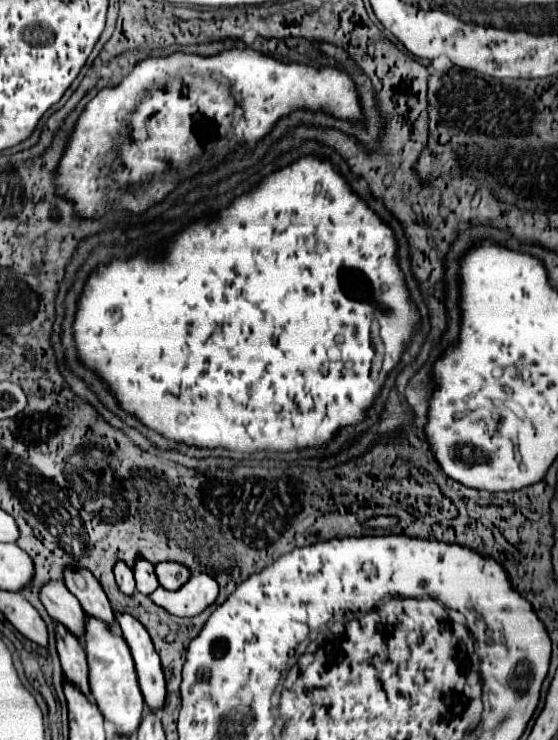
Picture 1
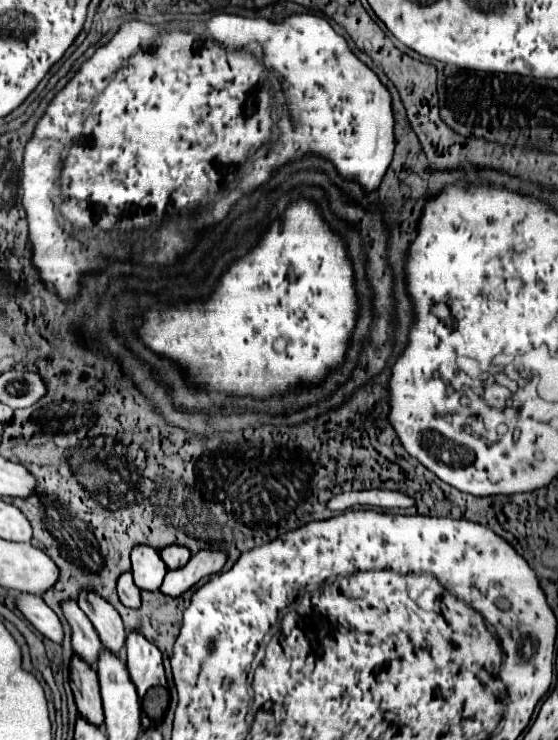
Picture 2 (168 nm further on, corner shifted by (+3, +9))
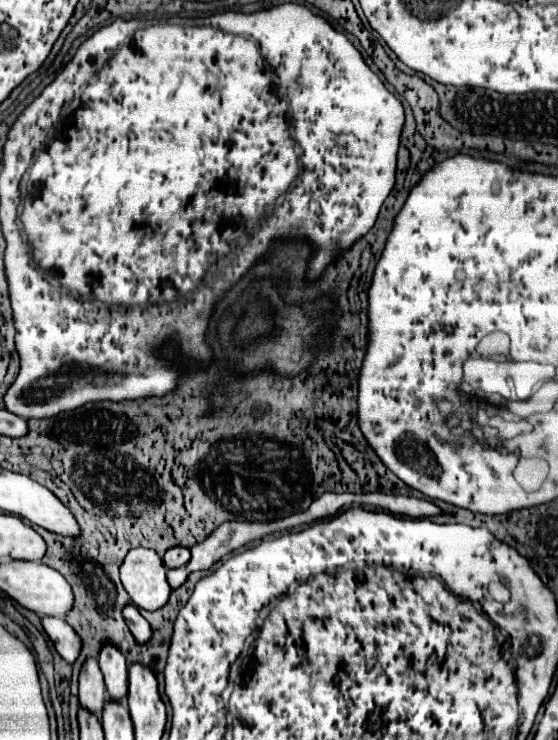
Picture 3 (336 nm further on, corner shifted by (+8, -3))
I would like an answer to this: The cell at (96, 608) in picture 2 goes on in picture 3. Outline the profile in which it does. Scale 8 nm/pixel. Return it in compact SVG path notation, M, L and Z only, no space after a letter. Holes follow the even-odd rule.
M102 648L100 652L100 670L104 674L104 682L106 682L106 690L110 700L120 702L126 698L128 694L128 666L124 656L116 650L116 648Z

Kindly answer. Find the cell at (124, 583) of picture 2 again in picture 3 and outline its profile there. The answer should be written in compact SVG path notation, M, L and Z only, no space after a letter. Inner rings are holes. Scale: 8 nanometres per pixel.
M126 606L124 608L124 618L126 618L126 624L130 628L130 632L134 634L134 638L138 640L138 644L146 644L150 638L152 638L152 628L150 624L146 622L146 618L140 616L138 608L136 606Z

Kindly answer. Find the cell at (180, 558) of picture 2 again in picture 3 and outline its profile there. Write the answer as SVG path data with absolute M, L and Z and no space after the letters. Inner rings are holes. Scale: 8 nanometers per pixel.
M174 546L164 554L164 564L168 568L180 568L188 564L188 560L190 560L190 550L184 546Z

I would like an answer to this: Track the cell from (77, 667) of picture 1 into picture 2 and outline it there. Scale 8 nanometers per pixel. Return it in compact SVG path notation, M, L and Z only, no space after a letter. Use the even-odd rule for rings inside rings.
M71 654L69 684L73 690L75 702L77 702L77 710L93 724L101 724L103 722L103 708L101 708L97 672L93 666L83 662L83 658L79 654Z

